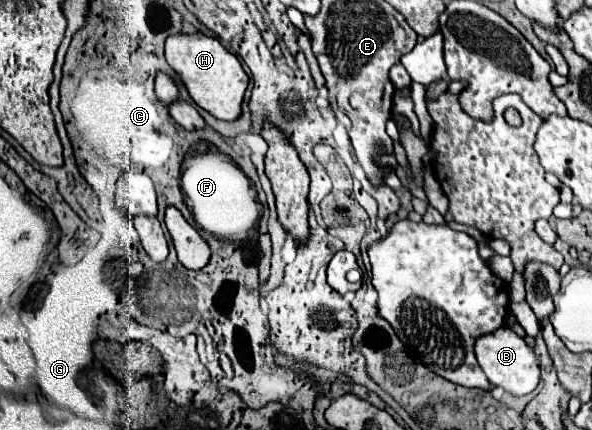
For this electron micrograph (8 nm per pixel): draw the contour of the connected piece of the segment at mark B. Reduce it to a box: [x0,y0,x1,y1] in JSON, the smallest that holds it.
[475,328,539,396]

